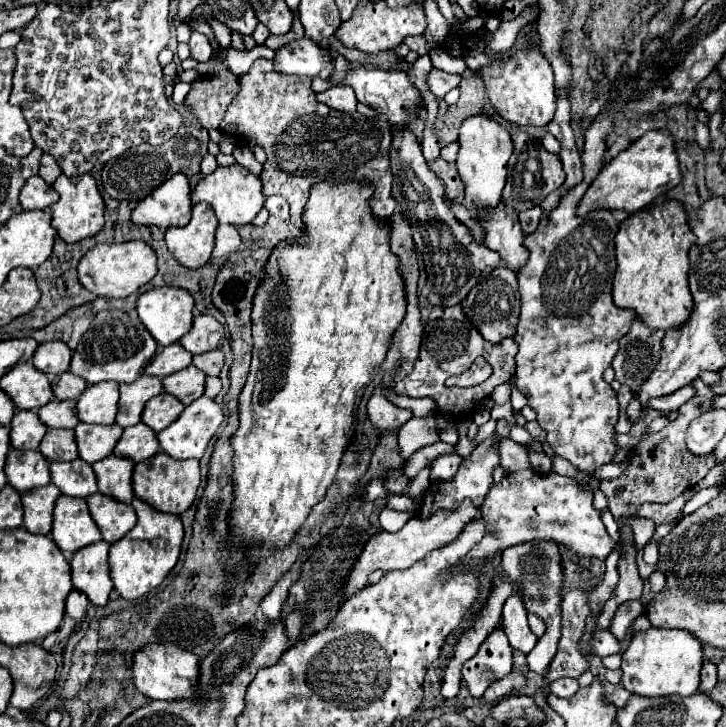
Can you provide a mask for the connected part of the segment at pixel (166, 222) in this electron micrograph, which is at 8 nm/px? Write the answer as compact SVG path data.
M172 175L152 195L144 197L132 211L134 225L156 225L160 229L188 225L190 221L190 185L184 175Z

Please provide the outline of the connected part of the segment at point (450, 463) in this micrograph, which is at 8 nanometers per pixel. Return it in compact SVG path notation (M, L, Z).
M450 453L450 455L440 455L434 459L432 463L432 473L430 473L430 481L440 483L440 481L448 481L452 479L452 475L456 475L460 467L460 455Z

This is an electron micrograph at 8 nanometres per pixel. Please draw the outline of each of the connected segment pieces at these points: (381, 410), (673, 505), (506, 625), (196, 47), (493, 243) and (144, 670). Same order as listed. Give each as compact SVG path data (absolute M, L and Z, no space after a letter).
M374 389L374 395L368 401L368 419L372 425L380 431L396 431L400 429L408 419L412 417L412 411L400 409L394 403L390 403L380 389Z
M694 487L684 491L680 497L676 497L674 501L666 503L666 505L656 505L656 503L644 503L640 507L640 511L636 511L636 517L642 519L650 519L654 521L654 525L662 525L662 523L678 523L682 519L682 509L684 505L694 497Z
M510 595L502 609L502 629L516 651L528 653L536 645L538 637L530 631L526 621L526 607L520 595Z
M194 31L192 33L192 37L190 37L190 57L192 59L196 59L198 63L202 63L202 61L208 61L210 57L212 57L212 47L210 47L210 41L208 41L208 37L204 37L202 33L198 33L198 31Z
M500 203L492 211L482 211L480 225L486 231L486 245L502 255L506 267L518 273L524 263L528 263L528 249L524 247L518 213L504 211L504 203Z
M152 643L140 649L134 655L134 683L140 693L150 699L162 701L176 701L176 699L196 699L196 685L200 683L200 657L190 651L178 649L170 643Z

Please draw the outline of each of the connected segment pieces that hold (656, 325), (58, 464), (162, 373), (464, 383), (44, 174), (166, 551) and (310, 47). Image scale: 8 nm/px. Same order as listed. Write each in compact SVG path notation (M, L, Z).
M664 201L652 207L652 211L638 211L626 219L616 235L616 261L618 269L614 275L612 299L616 307L632 309L636 317L650 329L678 329L692 313L692 295L688 291L688 249L696 241L692 229L686 221L686 211L678 201Z
M82 459L74 461L54 461L50 463L52 483L70 497L88 497L98 491L96 475L92 465L84 463Z
M172 343L172 345L160 347L156 351L154 359L146 365L144 373L154 375L154 377L166 377L166 375L172 375L172 373L188 367L190 363L192 363L192 355L180 343Z
M476 359L466 373L454 375L452 379L446 381L446 385L448 387L474 387L476 383L486 381L490 375L492 375L492 367L484 359Z
M44 153L42 159L40 159L40 177L42 177L48 185L52 185L54 179L56 179L60 173L62 173L62 169L60 169L60 165L56 163L56 159L54 159L52 155Z
M132 499L132 507L138 515L138 523L134 525L132 531L128 531L128 535L110 545L110 555L108 555L114 589L124 599L138 599L166 579L166 575L178 561L184 537L182 521L178 515L160 513L140 499Z
M310 39L290 41L274 55L274 69L284 75L308 75L320 73L320 67L330 63L330 55Z

